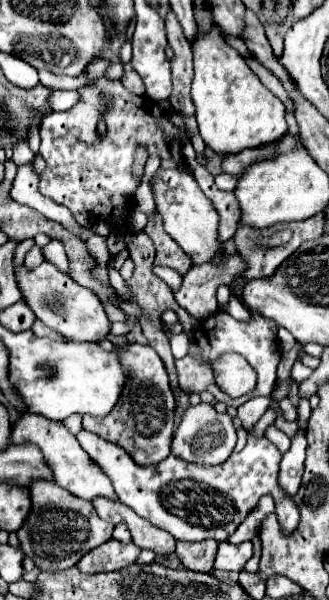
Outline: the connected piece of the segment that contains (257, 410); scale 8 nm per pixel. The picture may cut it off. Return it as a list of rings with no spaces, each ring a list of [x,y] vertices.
[[[251,398],[239,406],[237,418],[247,430],[247,444],[241,452],[233,454],[225,464],[203,466],[185,462],[177,456],[167,456],[155,466],[139,466],[135,460],[119,446],[99,438],[93,432],[81,430],[77,442],[81,448],[101,466],[101,470],[111,478],[113,488],[123,504],[135,510],[141,518],[149,520],[161,530],[167,530],[177,540],[201,542],[213,538],[217,542],[227,540],[237,526],[247,518],[247,514],[257,506],[259,498],[271,494],[275,500],[275,514],[279,518],[281,530],[293,534],[299,524],[299,508],[293,502],[293,496],[287,494],[277,480],[279,474],[279,450],[265,436],[257,438],[251,434],[255,422],[269,408],[271,398]]]

